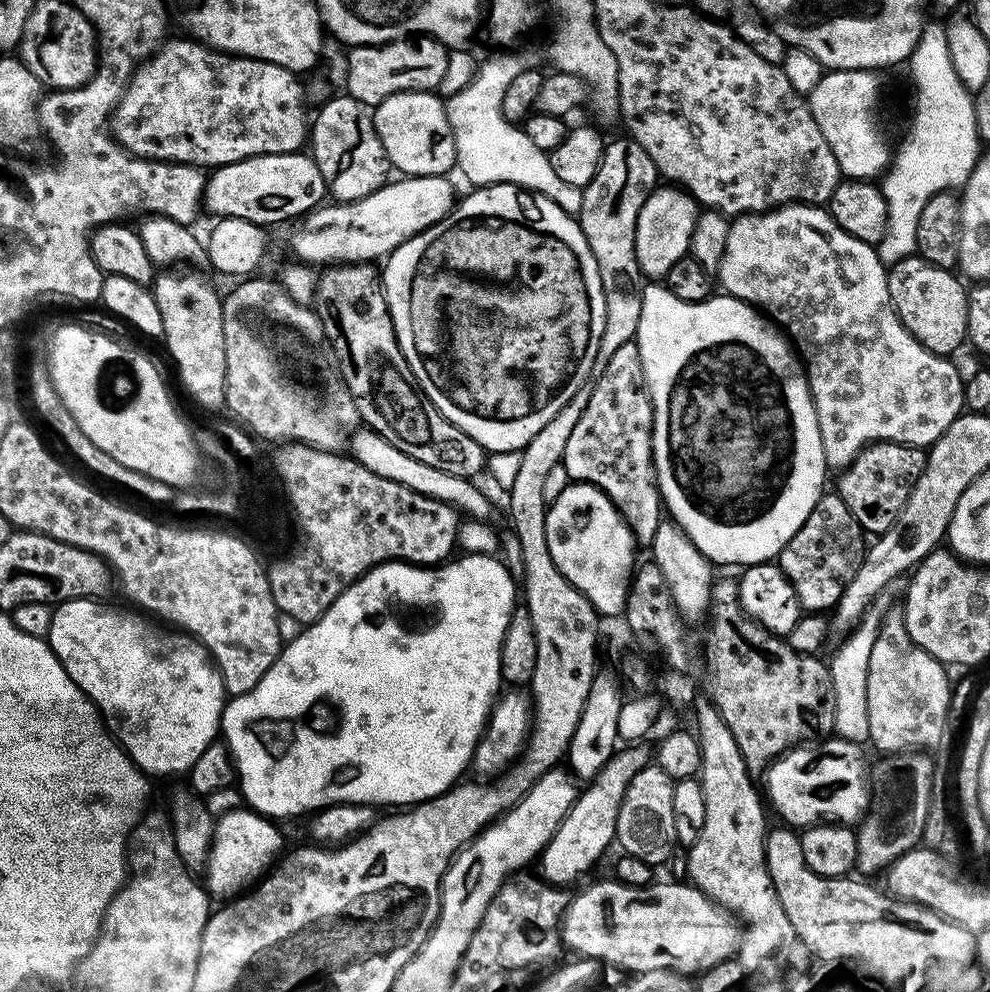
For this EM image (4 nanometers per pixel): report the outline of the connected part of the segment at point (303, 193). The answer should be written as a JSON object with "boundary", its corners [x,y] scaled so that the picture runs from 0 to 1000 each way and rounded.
{"boundary":[[[306,152],[269,155],[248,159],[244,163],[225,165],[209,178],[205,209],[209,213],[211,210],[218,220],[244,220],[264,228],[306,219],[329,202],[325,173],[314,156],[307,156]]]}

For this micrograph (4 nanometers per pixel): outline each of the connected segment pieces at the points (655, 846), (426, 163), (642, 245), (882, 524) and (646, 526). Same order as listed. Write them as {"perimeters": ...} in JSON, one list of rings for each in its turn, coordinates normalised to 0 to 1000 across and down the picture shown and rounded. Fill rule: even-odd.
{"perimeters":[[[[656,772],[640,780],[640,788],[636,788],[624,817],[621,850],[627,851],[633,862],[660,873],[674,872],[679,866],[685,851],[681,837],[681,787],[667,774]]],[[[439,92],[403,93],[379,106],[380,130],[386,139],[386,147],[392,156],[393,166],[401,174],[413,177],[447,177],[456,174],[461,166],[460,136],[453,122],[453,111],[449,102]]],[[[667,188],[658,194],[644,216],[642,255],[647,275],[655,280],[674,279],[677,268],[696,257],[697,240],[705,217],[705,207],[686,188]],[[675,189],[675,190],[671,190]]],[[[879,448],[872,456],[866,460],[859,471],[852,473],[847,477],[848,492],[846,499],[855,506],[859,518],[869,527],[870,532],[877,538],[888,538],[898,536],[905,529],[905,524],[909,521],[909,516],[915,510],[925,483],[931,478],[935,456],[932,452],[919,452],[916,448]]],[[[640,345],[627,349],[607,375],[606,384],[597,388],[584,429],[576,433],[568,467],[576,470],[570,472],[575,485],[598,488],[612,497],[638,531],[643,545],[655,550],[669,523],[669,505],[660,467],[659,407],[647,390],[651,378],[644,349]]]]}

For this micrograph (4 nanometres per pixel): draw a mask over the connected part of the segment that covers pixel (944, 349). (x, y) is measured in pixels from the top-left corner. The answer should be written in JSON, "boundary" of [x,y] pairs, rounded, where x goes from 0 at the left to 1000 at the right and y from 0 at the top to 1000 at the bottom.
{"boundary":[[[922,256],[897,270],[897,287],[899,304],[907,321],[913,326],[915,333],[919,333],[919,337],[923,337],[923,341],[927,341],[927,345],[935,349],[935,353],[948,359],[961,360],[962,355],[976,347],[978,295],[975,283],[965,273],[943,268],[928,256]]]}

